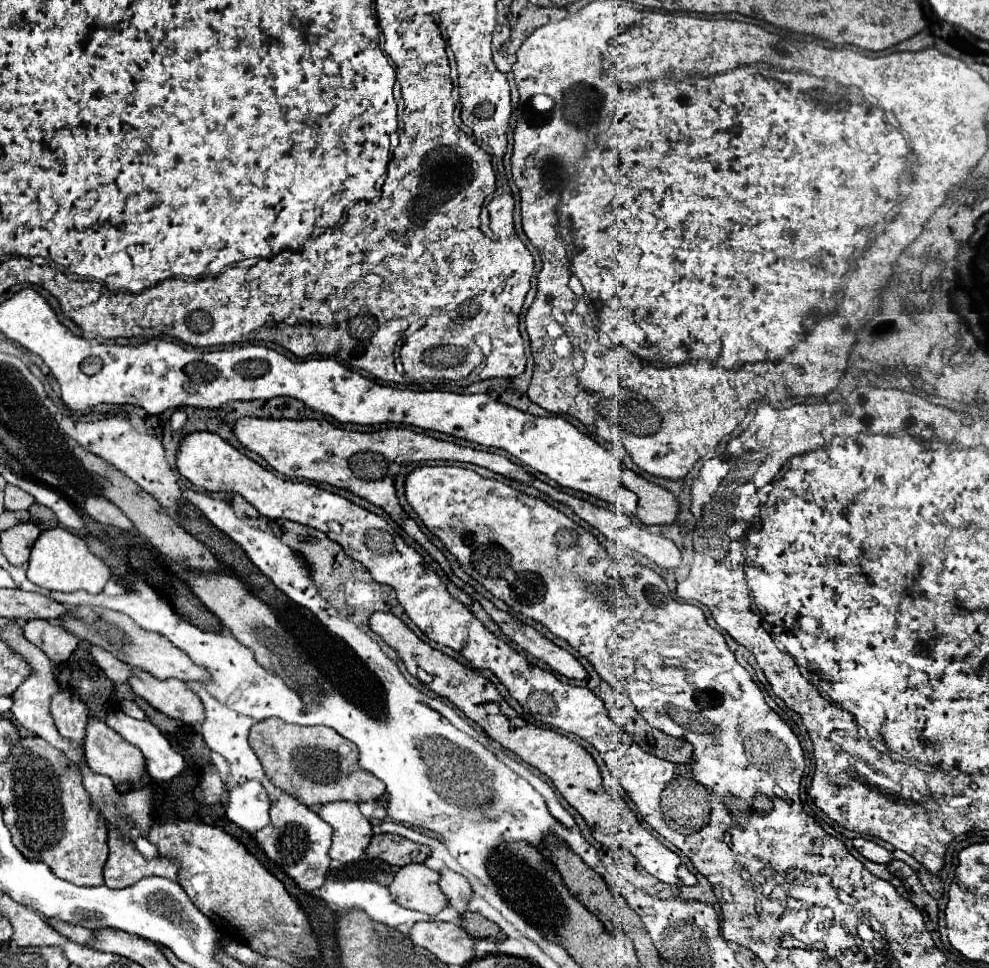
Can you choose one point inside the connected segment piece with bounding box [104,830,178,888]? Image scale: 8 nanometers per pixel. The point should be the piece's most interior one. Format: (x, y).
(125, 865)

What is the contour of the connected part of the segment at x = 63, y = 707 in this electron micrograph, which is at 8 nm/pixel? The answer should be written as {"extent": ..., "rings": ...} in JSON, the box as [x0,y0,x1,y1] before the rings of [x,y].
{"extent":[50,688,88,748],"rings":[[[64,688],[60,694],[56,694],[52,698],[50,710],[52,710],[52,718],[54,718],[60,734],[64,734],[64,738],[70,738],[72,742],[76,742],[82,748],[84,726],[88,720],[88,710],[86,710],[84,702],[80,702],[74,696],[74,692]]]}

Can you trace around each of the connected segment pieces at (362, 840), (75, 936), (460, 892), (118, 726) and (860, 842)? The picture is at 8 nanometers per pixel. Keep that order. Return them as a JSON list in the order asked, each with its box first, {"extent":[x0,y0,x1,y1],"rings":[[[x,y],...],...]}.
[{"extent":[318,802,372,862],"rings":[[[332,802],[322,804],[318,816],[334,830],[330,858],[340,862],[354,862],[362,856],[364,848],[372,840],[370,822],[362,816],[356,802]]]},{"extent":[46,918,92,944],"rings":[[[46,918],[46,922],[56,928],[62,936],[66,936],[68,940],[76,942],[76,944],[88,944],[92,942],[92,930],[86,930],[82,926],[74,926],[74,924],[68,924],[68,922],[60,922],[58,918]]]},{"extent":[438,868,472,914],"rings":[[[442,868],[438,872],[440,872],[438,886],[444,894],[448,894],[448,904],[452,908],[456,908],[460,914],[466,912],[466,904],[472,898],[472,888],[470,888],[468,880],[464,876],[448,870],[448,868]]]},{"extent":[106,710,186,782],"rings":[[[118,710],[106,716],[106,724],[130,744],[140,746],[146,758],[148,774],[156,782],[168,782],[186,768],[184,758],[170,746],[170,742],[152,722],[130,718]]]},{"extent":[852,838,892,864],"rings":[[[854,838],[852,844],[854,844],[854,848],[856,848],[866,860],[870,860],[870,862],[886,864],[886,862],[892,860],[892,854],[890,854],[886,848],[882,848],[882,846],[878,846],[876,842],[872,842],[872,840],[866,840],[866,838]]]}]

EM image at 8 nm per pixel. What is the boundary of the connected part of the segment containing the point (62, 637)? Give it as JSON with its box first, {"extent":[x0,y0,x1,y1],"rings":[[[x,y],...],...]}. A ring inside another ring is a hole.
{"extent":[24,620,78,664],"rings":[[[28,620],[24,626],[24,636],[34,646],[38,646],[54,664],[66,662],[78,646],[78,638],[74,634],[48,620]]]}

